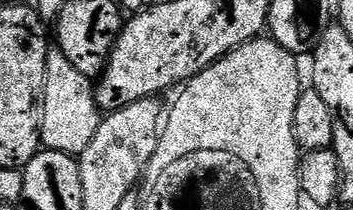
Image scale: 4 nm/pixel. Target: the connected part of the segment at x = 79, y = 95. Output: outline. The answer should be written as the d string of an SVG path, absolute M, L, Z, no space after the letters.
M50 47L45 65L44 108L41 116L41 143L44 149L62 151L64 154L80 156L91 144L98 131L102 115L97 108L96 87L94 81L81 72L63 55L59 47Z

